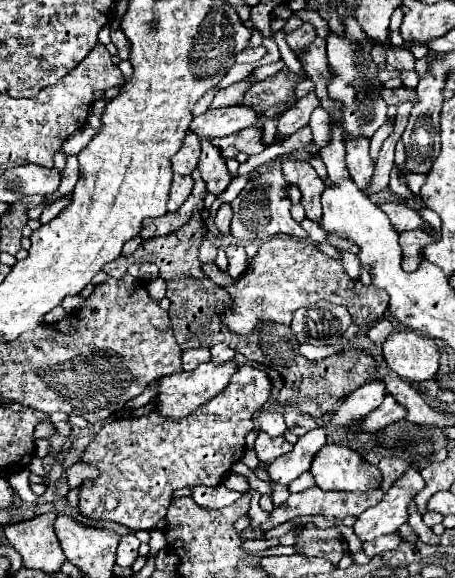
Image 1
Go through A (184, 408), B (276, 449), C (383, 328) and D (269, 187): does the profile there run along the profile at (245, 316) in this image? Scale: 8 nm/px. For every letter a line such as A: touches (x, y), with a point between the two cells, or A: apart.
A: apart
B: apart
C: touches (377, 321)
D: touches (284, 235)

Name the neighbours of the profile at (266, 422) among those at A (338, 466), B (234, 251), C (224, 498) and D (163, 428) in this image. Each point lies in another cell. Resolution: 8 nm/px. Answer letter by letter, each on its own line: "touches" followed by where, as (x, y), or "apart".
A: apart
B: apart
C: apart
D: touches (255, 416)

